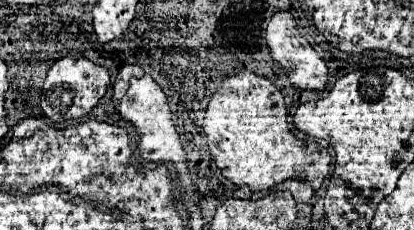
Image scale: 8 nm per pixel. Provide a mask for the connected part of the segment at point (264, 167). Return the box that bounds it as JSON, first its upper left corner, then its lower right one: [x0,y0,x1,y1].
[203,71,331,193]

